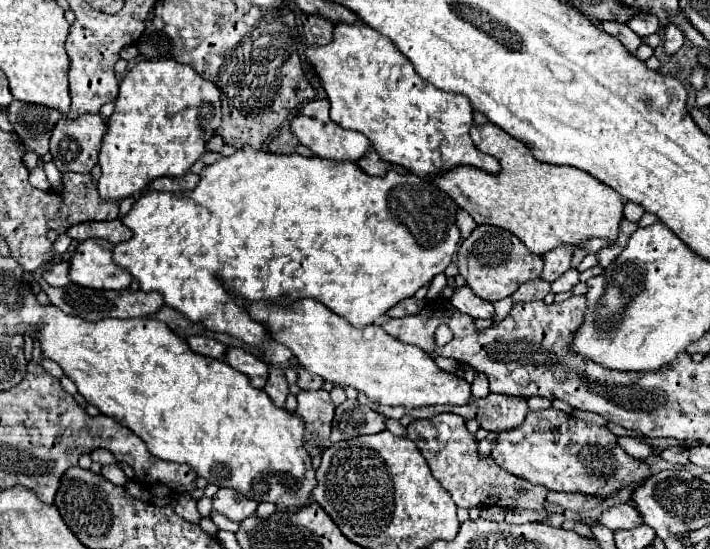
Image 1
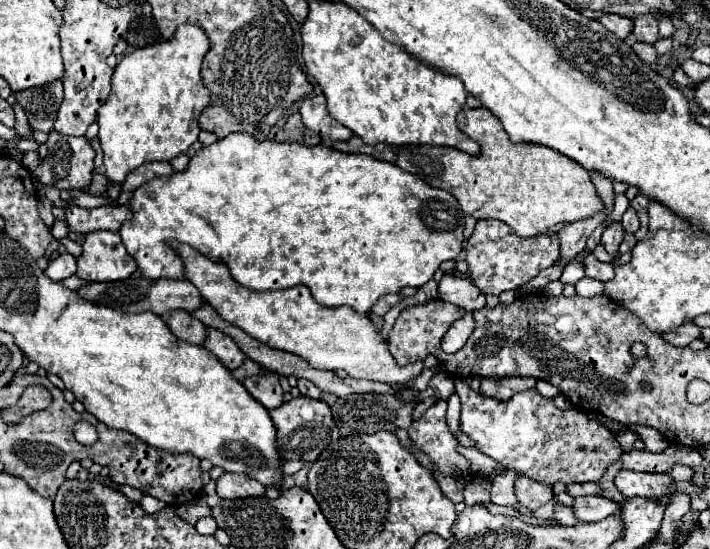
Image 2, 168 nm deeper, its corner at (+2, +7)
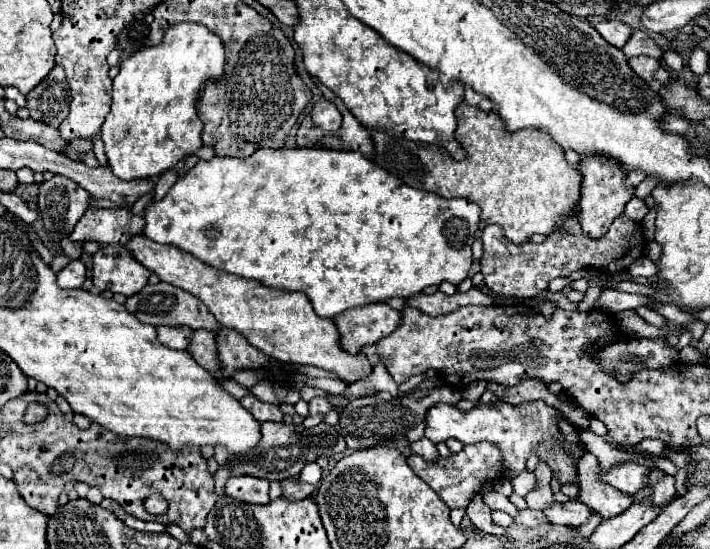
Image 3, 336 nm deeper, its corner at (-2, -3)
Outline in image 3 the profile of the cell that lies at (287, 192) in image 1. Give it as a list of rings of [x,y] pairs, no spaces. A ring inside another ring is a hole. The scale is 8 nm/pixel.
[[[277,148],[277,150],[257,150],[249,158],[211,158],[211,160],[199,160],[193,170],[189,170],[183,178],[177,180],[177,184],[167,192],[167,196],[161,202],[151,202],[145,212],[145,230],[143,234],[155,242],[163,244],[175,244],[183,248],[185,252],[191,252],[199,256],[205,264],[213,268],[223,268],[225,272],[235,274],[251,280],[261,280],[263,284],[271,288],[291,290],[291,292],[303,292],[311,300],[315,312],[321,318],[333,318],[349,308],[365,306],[373,302],[383,302],[387,298],[407,298],[411,294],[419,294],[423,288],[451,282],[453,286],[459,286],[473,264],[471,256],[471,244],[475,242],[475,232],[479,230],[479,214],[481,208],[467,198],[441,198],[433,192],[423,192],[417,188],[411,188],[403,184],[393,174],[385,172],[371,160],[367,160],[359,152],[351,150],[329,150],[329,148]]]

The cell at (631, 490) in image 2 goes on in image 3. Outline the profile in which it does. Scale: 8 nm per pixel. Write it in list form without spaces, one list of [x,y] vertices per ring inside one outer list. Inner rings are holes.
[[[619,462],[603,472],[603,482],[619,488],[625,494],[635,494],[647,484],[647,472],[643,464],[637,462]]]

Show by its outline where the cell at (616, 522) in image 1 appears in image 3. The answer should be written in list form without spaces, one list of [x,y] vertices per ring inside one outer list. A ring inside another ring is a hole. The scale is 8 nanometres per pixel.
[[[569,500],[569,502],[563,502],[563,504],[553,502],[551,506],[543,508],[543,514],[545,514],[547,520],[553,522],[553,524],[583,526],[583,524],[589,520],[591,510],[589,510],[585,504],[581,504],[581,502]]]

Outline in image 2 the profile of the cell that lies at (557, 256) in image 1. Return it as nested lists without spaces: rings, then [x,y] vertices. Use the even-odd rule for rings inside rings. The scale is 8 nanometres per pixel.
[[[599,212],[587,220],[579,220],[579,222],[571,222],[565,224],[559,232],[559,264],[567,264],[571,260],[575,260],[575,256],[579,252],[585,250],[585,240],[593,234],[593,230],[597,226],[601,226],[605,220],[605,212]]]

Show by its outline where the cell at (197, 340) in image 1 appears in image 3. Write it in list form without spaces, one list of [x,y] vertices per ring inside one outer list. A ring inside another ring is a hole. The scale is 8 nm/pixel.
[[[157,326],[157,340],[175,350],[187,350],[193,330],[187,326]]]

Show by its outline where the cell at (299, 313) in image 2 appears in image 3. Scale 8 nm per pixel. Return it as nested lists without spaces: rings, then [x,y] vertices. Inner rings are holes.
[[[143,234],[129,238],[125,246],[131,256],[147,270],[157,274],[161,282],[173,284],[197,296],[213,312],[219,324],[239,330],[251,346],[259,348],[267,356],[279,362],[319,366],[335,372],[349,382],[363,380],[371,374],[373,368],[363,354],[351,356],[341,350],[335,322],[319,318],[307,296],[287,290],[267,290],[267,286],[259,286],[259,282],[215,270],[205,262],[199,262],[199,258],[195,258],[193,254],[187,254],[185,250],[179,250],[171,244],[157,244]]]

